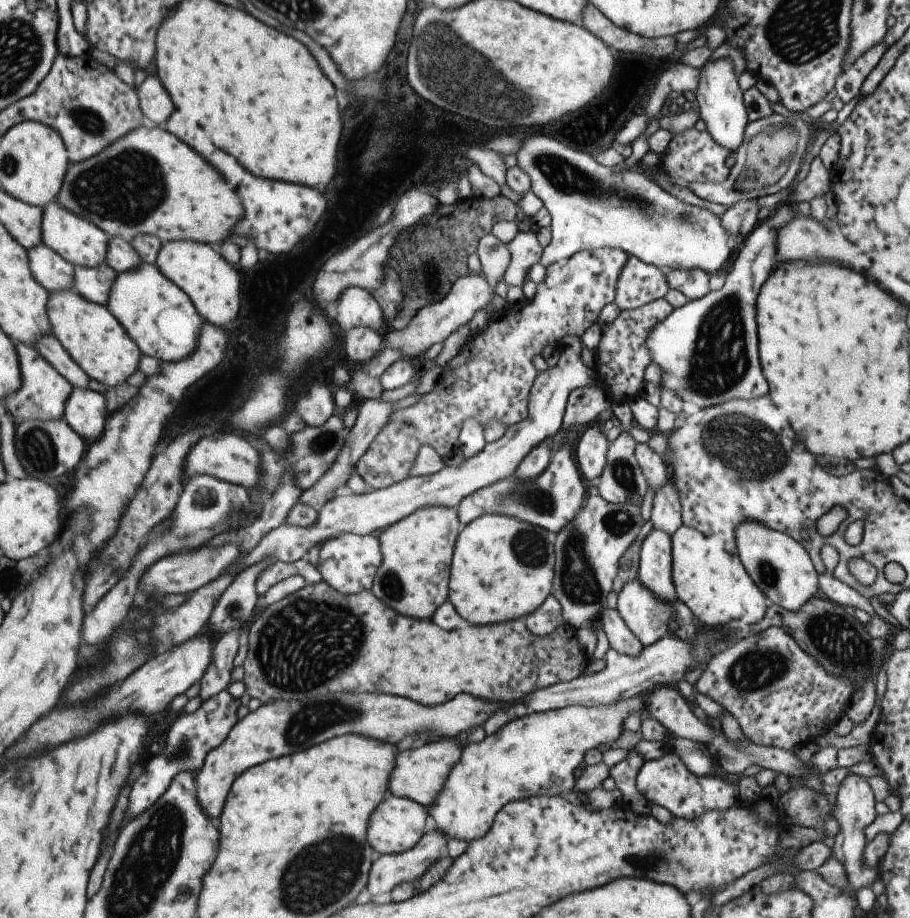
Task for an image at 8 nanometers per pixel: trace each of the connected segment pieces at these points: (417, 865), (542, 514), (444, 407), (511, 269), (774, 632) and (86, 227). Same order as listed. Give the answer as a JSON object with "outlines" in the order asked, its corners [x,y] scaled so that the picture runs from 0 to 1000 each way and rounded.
{"outlines":[[[[478,902],[474,906],[469,906],[469,908],[465,908],[459,919],[456,919],[451,926],[440,930],[416,932],[414,937],[409,939],[404,949],[401,969],[408,976],[414,976],[414,974],[425,974],[438,961],[454,961],[454,959],[458,959],[467,948],[470,948],[484,935],[485,930],[489,929],[491,916],[492,912]]],[[[619,481],[612,490],[608,491],[597,514],[582,524],[569,524],[566,520],[555,520],[510,540],[500,552],[503,568],[510,573],[529,561],[556,558],[562,564],[611,581],[627,564],[633,563],[645,539],[636,523],[636,514],[630,500],[630,481],[627,485]]],[[[660,269],[652,272],[635,272],[625,281],[619,282],[618,284],[607,285],[599,291],[599,303],[597,304],[597,307],[589,309],[588,319],[582,326],[573,327],[560,333],[551,331],[549,336],[538,344],[538,347],[533,347],[529,353],[521,353],[519,356],[521,363],[512,368],[507,381],[504,381],[504,383],[486,400],[480,418],[478,418],[471,427],[462,430],[460,434],[458,434],[458,437],[454,438],[452,442],[431,449],[425,454],[423,462],[412,474],[412,477],[408,480],[408,484],[405,484],[404,489],[395,498],[395,501],[390,504],[390,510],[392,516],[397,519],[401,527],[404,527],[411,533],[420,533],[447,521],[455,499],[457,498],[460,488],[464,486],[473,486],[480,493],[480,497],[484,497],[486,500],[491,499],[491,497],[499,492],[500,487],[502,487],[502,474],[504,473],[504,468],[507,468],[507,462],[509,462],[511,455],[521,455],[530,466],[534,464],[536,459],[549,460],[555,465],[574,459],[580,450],[580,431],[584,418],[586,418],[586,413],[590,408],[590,405],[588,405],[586,397],[584,395],[586,388],[590,388],[590,386],[595,388],[598,378],[601,377],[610,378],[612,386],[614,386],[614,375],[619,367],[622,365],[637,367],[641,362],[652,353],[652,351],[656,351],[658,339],[675,326],[675,309],[677,308],[681,294],[689,282],[690,277],[687,277],[684,272],[677,270]]],[[[567,251],[565,258],[554,265],[559,277],[559,285],[554,292],[553,305],[556,312],[570,313],[579,305],[579,293],[587,286],[592,286],[597,268],[588,258],[588,251],[574,253]]],[[[844,683],[787,710],[762,749],[799,773],[821,806],[869,818],[913,795],[931,771],[938,741],[911,734],[859,683]]],[[[64,217],[55,220],[49,227],[49,237],[46,240],[46,259],[47,264],[55,268],[60,275],[69,278],[81,289],[103,291],[115,285],[115,279],[119,270],[119,257],[103,243],[89,237],[79,229],[73,228]]]]}

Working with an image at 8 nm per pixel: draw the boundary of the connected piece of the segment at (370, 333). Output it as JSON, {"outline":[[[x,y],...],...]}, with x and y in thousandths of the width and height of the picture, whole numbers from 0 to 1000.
{"outline":[[[390,355],[386,359],[379,362],[377,366],[377,381],[381,386],[384,392],[388,392],[390,397],[397,397],[399,392],[403,392],[414,386],[420,377],[420,366],[416,366],[412,359],[408,357],[397,357]]]}

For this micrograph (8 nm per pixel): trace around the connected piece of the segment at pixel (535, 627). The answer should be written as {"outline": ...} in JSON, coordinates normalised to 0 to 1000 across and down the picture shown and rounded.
{"outline":[[[603,646],[599,654],[575,673],[579,686],[588,693],[607,690],[614,681],[620,680],[616,671],[614,656]]]}

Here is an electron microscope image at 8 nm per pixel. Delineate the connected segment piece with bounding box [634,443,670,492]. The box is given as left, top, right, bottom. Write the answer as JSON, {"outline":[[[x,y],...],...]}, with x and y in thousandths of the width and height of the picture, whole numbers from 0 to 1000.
{"outline":[[[698,483],[697,496],[710,527],[718,536],[721,536],[731,524],[736,523],[736,519],[733,519],[736,511],[731,499],[718,492],[711,483]]]}

